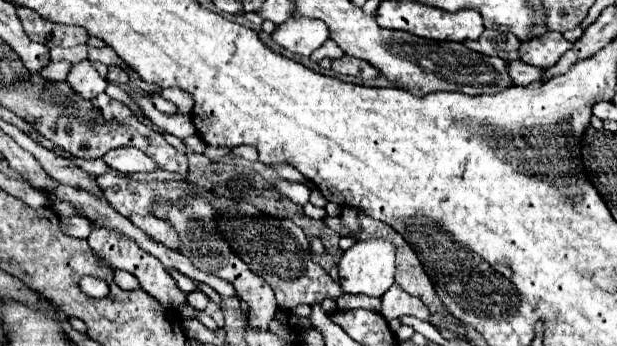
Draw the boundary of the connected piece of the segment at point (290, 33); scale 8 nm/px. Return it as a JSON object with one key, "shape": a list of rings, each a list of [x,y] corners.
{"shape":[[[289,18],[287,22],[277,26],[271,38],[289,52],[311,56],[329,40],[329,28],[321,20]]]}

